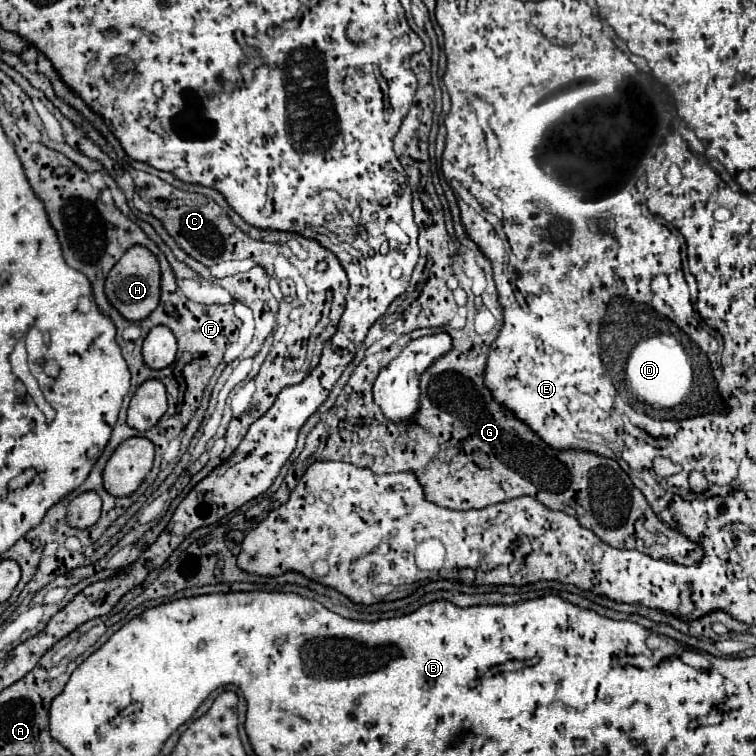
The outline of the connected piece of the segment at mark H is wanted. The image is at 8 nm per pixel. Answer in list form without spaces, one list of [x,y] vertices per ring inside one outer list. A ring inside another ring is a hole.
[[[131,246],[107,274],[105,296],[125,320],[139,322],[157,308],[159,292],[161,292],[159,282],[161,282],[161,272],[159,272],[159,262],[155,260],[155,256],[151,256],[151,252],[147,252],[147,248],[143,246]]]

